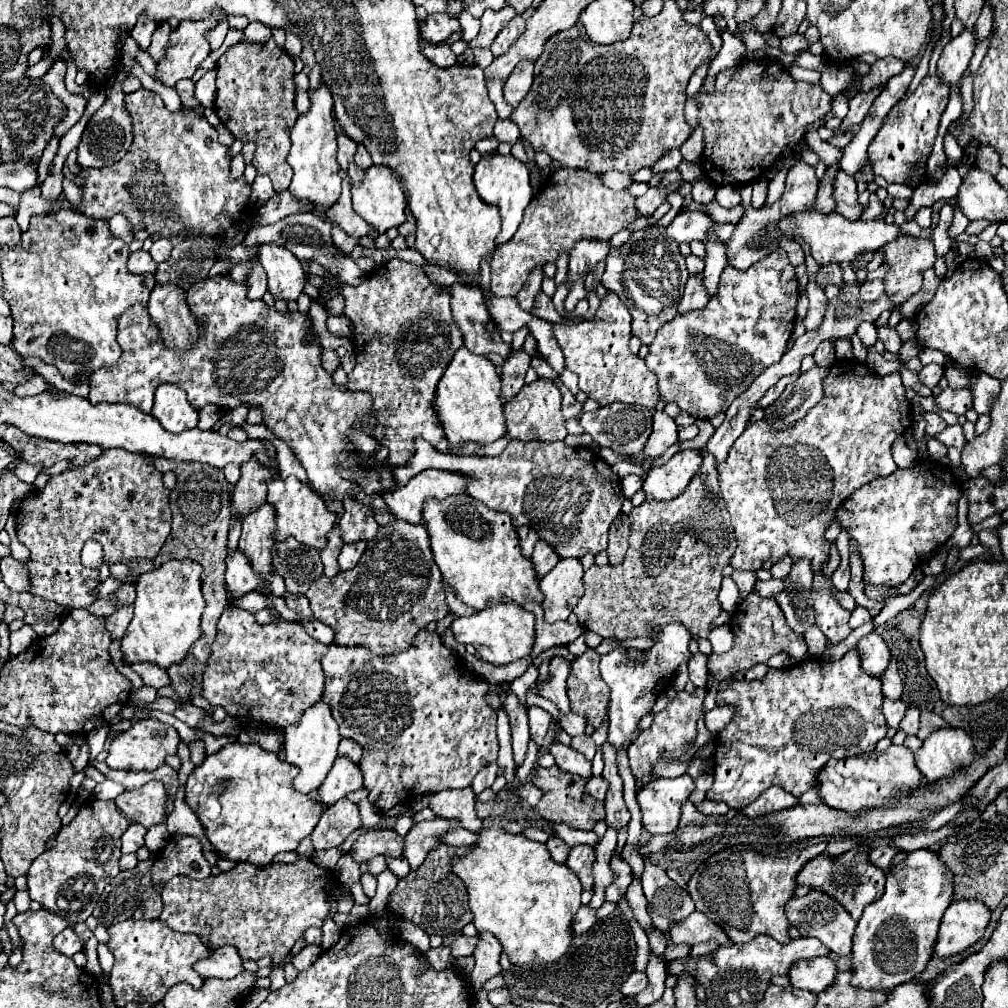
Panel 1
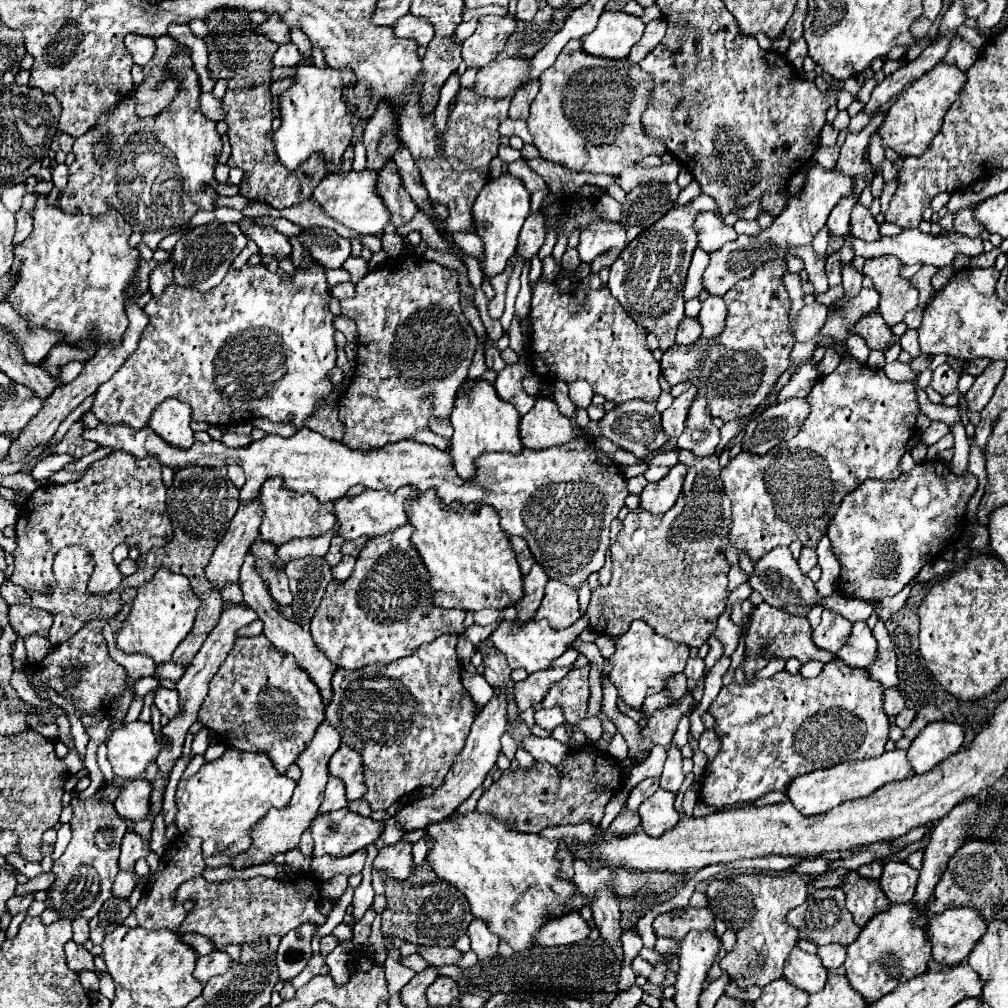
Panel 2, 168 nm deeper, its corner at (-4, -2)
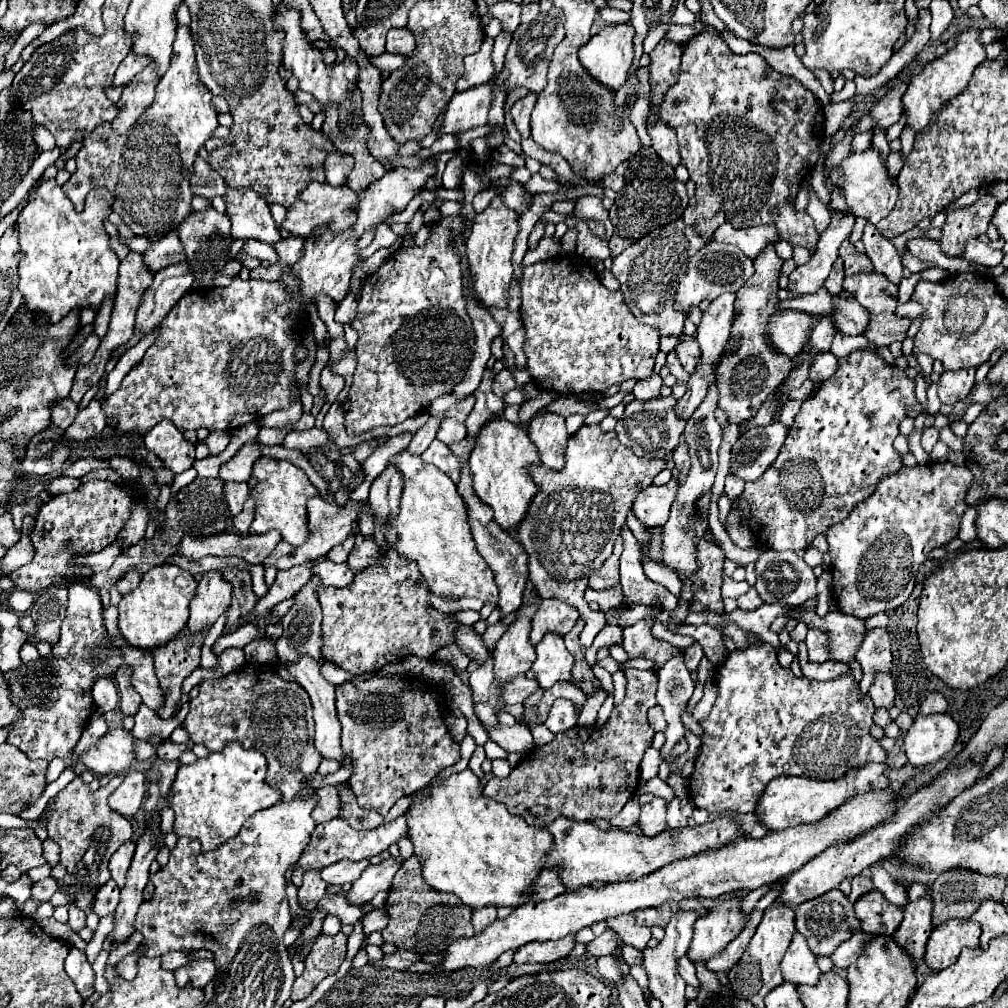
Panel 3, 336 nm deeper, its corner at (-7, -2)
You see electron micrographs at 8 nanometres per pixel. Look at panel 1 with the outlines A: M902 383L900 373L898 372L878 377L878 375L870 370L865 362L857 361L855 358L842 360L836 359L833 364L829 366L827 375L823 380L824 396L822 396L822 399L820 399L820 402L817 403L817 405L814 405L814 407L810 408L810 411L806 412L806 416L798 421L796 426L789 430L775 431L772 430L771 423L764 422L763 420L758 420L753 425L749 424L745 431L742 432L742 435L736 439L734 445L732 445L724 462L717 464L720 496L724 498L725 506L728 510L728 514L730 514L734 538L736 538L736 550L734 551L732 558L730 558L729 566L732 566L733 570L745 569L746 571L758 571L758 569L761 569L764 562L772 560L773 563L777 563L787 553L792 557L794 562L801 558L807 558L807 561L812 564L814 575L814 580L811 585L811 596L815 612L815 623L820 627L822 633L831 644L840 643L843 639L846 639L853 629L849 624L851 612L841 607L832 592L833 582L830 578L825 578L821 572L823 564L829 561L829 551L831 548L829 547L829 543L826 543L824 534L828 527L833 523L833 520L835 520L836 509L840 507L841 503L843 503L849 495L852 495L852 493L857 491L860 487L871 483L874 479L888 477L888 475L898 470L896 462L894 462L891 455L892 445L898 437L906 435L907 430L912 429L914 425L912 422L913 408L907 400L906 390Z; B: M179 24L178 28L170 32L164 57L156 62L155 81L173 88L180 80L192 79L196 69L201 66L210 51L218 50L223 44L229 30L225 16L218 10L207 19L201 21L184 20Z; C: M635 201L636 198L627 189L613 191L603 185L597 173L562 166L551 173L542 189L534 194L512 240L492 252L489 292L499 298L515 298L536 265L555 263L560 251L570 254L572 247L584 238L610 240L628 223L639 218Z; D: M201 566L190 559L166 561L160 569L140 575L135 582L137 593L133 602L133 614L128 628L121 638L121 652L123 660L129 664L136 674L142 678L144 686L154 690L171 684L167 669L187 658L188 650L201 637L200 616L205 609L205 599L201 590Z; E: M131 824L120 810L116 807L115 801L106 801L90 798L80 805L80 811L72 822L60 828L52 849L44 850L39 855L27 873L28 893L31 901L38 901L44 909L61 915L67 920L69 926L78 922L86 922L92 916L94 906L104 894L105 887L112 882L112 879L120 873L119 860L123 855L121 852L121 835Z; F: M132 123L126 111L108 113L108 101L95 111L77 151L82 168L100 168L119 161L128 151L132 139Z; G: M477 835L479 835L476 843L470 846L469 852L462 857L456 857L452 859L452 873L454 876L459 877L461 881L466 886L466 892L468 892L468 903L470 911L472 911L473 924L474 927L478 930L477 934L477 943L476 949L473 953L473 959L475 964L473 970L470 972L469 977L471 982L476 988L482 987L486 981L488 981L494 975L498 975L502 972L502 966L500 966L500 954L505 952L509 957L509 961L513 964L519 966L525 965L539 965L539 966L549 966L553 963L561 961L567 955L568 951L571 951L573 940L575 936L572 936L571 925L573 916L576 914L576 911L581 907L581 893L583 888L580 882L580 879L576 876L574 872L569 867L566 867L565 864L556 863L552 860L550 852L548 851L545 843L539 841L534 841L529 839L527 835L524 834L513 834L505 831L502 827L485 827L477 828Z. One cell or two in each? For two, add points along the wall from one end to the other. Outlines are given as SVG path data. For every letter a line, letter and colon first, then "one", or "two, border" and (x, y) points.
A: one
B: two, border (225, 20), (220, 20), (206, 33), (206, 40), (211, 50)
C: one
D: two, border (129, 664), (147, 661), (166, 670)
E: one
F: one
G: two, border (479, 932), (488, 931), (499, 943), (503, 951)

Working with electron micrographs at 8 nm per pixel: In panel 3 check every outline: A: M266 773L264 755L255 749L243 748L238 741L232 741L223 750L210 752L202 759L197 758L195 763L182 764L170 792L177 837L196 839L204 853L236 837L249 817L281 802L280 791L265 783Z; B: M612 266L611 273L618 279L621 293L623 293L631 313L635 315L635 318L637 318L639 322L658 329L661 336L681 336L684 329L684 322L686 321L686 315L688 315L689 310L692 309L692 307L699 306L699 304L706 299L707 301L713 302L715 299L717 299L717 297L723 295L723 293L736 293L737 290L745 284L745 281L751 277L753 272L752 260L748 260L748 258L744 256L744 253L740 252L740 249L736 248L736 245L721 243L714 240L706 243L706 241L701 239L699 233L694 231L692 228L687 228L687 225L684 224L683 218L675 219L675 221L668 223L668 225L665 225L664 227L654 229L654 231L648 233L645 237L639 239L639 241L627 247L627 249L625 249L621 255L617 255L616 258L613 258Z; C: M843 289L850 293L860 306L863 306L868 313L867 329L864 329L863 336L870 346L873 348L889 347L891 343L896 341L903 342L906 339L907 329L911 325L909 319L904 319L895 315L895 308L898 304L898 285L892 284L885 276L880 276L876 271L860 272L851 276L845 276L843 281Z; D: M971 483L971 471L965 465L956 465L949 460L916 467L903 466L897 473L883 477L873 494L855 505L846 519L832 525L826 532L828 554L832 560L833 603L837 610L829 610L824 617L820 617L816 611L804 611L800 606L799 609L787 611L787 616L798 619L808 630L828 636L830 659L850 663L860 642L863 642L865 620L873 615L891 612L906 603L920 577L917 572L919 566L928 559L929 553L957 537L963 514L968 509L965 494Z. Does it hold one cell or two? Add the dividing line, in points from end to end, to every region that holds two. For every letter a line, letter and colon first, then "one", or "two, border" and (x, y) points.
A: one
B: two, border (706, 243), (686, 263), (686, 268), (677, 279), (674, 306), (685, 315)
C: one
D: two, border (837, 610), (851, 614), (864, 620)

